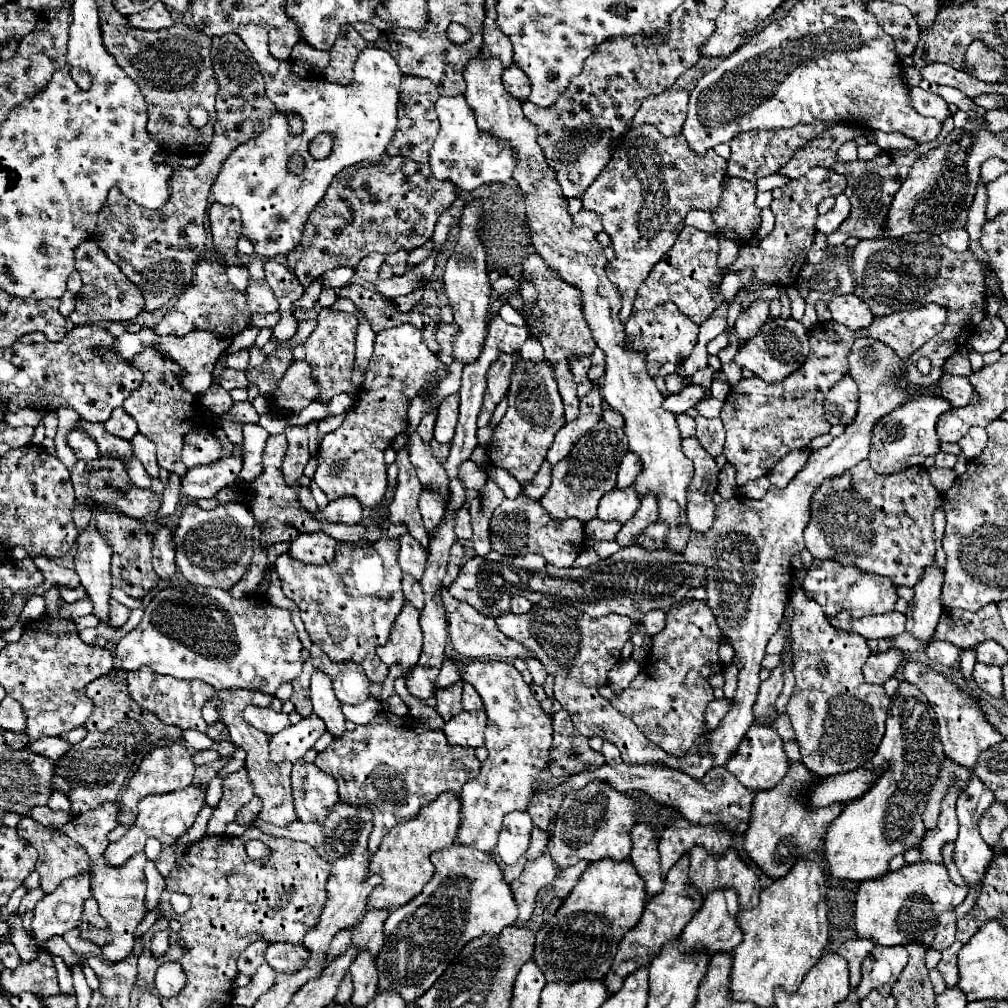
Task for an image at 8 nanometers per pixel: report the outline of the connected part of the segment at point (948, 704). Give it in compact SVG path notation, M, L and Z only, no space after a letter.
M908 661L904 665L904 679L912 685L916 685L926 699L930 701L930 705L936 711L936 719L938 719L938 729L940 729L940 739L946 751L946 757L950 757L952 761L972 769L980 757L982 751L990 749L996 743L1002 743L1006 737L1002 733L998 733L994 729L994 725L990 725L988 715L982 711L978 697L972 693L972 689L962 687L958 683L954 683L952 679L948 679L946 675L942 675L940 671L932 669L930 665L918 663L918 661Z

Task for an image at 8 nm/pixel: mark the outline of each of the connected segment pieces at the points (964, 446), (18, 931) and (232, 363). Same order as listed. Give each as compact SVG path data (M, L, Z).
M972 427L972 429L958 441L962 453L964 453L968 459L974 459L976 455L980 455L980 453L984 451L986 443L988 443L988 433L986 433L984 427Z
M10 915L8 925L10 925L10 933L12 933L12 943L14 943L16 951L18 951L18 955L22 957L22 961L30 963L32 959L36 959L38 953L42 951L42 947L38 947L34 943L34 939L24 931L22 919L18 915Z
M240 349L238 353L232 353L226 357L226 367L228 369L236 369L236 371L244 371L248 367L248 349Z

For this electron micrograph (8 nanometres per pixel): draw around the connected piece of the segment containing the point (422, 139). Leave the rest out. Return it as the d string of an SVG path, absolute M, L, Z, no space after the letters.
M406 75L400 85L400 111L398 111L398 131L396 139L392 139L392 147L388 147L388 155L404 155L418 163L426 163L430 159L430 149L438 135L438 119L434 111L434 103L438 99L436 85L430 79Z

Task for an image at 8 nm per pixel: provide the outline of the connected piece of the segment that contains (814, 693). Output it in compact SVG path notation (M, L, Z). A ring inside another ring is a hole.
M796 585L790 593L790 603L794 609L792 615L792 651L794 651L794 677L796 689L786 705L786 713L792 721L796 731L796 741L800 745L802 763L816 771L822 777L854 771L872 759L880 739L884 735L884 721L886 721L886 707L890 705L890 697L886 695L882 685L870 685L864 681L862 667L870 655L866 639L856 633L840 631L830 625L830 619L824 615L822 607L810 599L800 585ZM818 663L826 663L828 673L818 673Z

